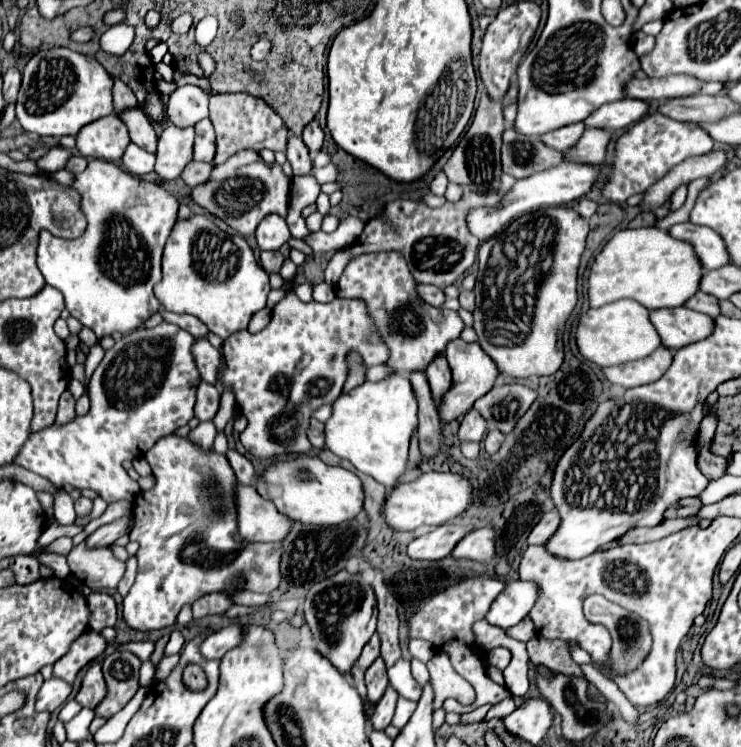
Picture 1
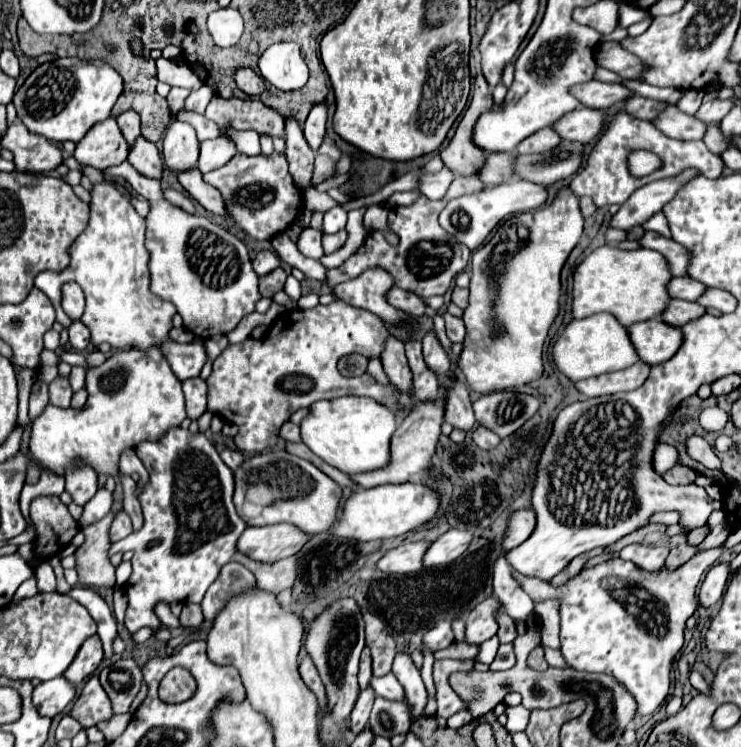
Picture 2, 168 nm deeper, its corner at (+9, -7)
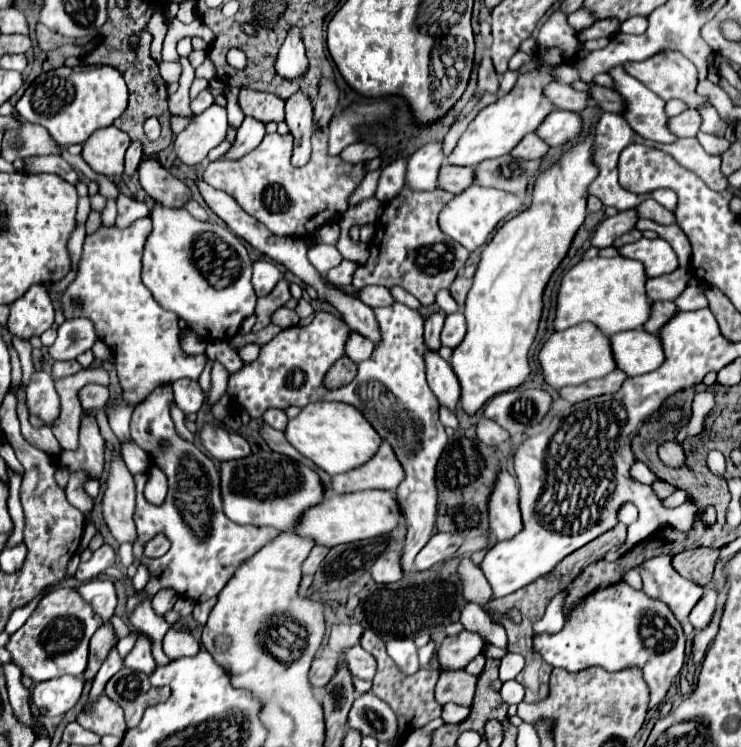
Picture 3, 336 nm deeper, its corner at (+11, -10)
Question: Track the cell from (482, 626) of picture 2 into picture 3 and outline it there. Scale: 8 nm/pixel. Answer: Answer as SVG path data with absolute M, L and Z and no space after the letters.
M462 630L456 636L446 636L442 646L438 648L438 660L440 666L446 670L458 670L466 668L466 664L478 656L484 648L484 640L478 632Z

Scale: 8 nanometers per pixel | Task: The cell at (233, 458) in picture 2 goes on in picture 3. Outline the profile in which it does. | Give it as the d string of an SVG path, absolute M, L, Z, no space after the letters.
M206 424L200 432L200 440L202 440L204 448L220 462L238 460L238 458L244 458L250 454L250 444L242 436L228 434L220 426Z

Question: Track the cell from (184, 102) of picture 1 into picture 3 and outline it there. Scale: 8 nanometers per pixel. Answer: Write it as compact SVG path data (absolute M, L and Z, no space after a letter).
M206 88L206 90L202 90L200 94L198 94L198 98L190 104L190 108L192 108L192 112L194 114L202 114L208 106L212 106L214 104L214 96L212 96L212 92L210 92L210 88Z

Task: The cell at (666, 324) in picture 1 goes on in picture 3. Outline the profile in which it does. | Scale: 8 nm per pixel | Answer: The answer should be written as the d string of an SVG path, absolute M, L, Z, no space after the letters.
M642 328L618 332L612 336L612 352L620 370L628 376L638 376L656 370L664 362L662 342L658 336Z

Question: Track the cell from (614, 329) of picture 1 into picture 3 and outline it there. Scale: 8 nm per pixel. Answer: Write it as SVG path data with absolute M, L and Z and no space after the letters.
M592 322L576 324L564 332L554 332L538 354L546 382L552 388L560 390L564 386L576 386L594 378L604 378L616 368L616 360L612 358L612 346L608 346L608 342L610 336L600 334L600 328L592 326Z

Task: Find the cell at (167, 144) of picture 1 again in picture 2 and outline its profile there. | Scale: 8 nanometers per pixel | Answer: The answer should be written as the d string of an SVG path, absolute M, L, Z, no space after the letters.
M172 121L164 133L164 163L174 171L188 171L196 167L200 141L188 123Z

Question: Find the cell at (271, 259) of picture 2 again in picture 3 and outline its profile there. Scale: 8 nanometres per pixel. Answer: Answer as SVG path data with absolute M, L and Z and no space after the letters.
M266 260L254 262L252 286L256 290L256 296L266 296L276 286L278 280L280 280L280 272L272 262L266 262Z

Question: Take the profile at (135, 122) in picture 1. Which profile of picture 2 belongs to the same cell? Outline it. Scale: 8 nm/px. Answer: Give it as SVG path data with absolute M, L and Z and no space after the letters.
M140 137L138 143L134 143L134 147L130 149L128 163L144 177L150 177L150 179L162 177L164 165L162 165L160 151L154 143L148 143L144 137Z

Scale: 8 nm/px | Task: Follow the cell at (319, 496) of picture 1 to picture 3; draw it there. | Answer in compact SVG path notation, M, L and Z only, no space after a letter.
M254 450L246 458L224 462L220 476L224 512L236 524L292 530L306 510L324 500L320 476L312 468L272 450Z

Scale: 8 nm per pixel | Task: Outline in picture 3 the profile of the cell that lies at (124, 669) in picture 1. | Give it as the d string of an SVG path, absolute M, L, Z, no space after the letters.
M122 668L108 680L104 694L122 706L126 720L140 720L148 706L164 702L170 696L170 686L154 688L144 672Z

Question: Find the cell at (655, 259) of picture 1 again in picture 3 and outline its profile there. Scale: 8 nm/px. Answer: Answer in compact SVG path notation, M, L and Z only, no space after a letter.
M596 256L590 260L580 260L562 278L554 328L566 330L580 322L592 322L606 336L612 336L624 330L634 330L644 326L644 322L650 318L652 312L652 304L644 290L646 280L648 276L644 274L642 262L628 260L624 256L616 256L616 258Z

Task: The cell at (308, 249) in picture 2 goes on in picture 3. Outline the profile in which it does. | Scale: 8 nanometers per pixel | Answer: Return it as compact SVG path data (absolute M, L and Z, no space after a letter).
M318 242L312 248L308 248L308 260L312 262L312 266L316 266L316 270L326 274L330 268L342 262L342 254L334 246Z

